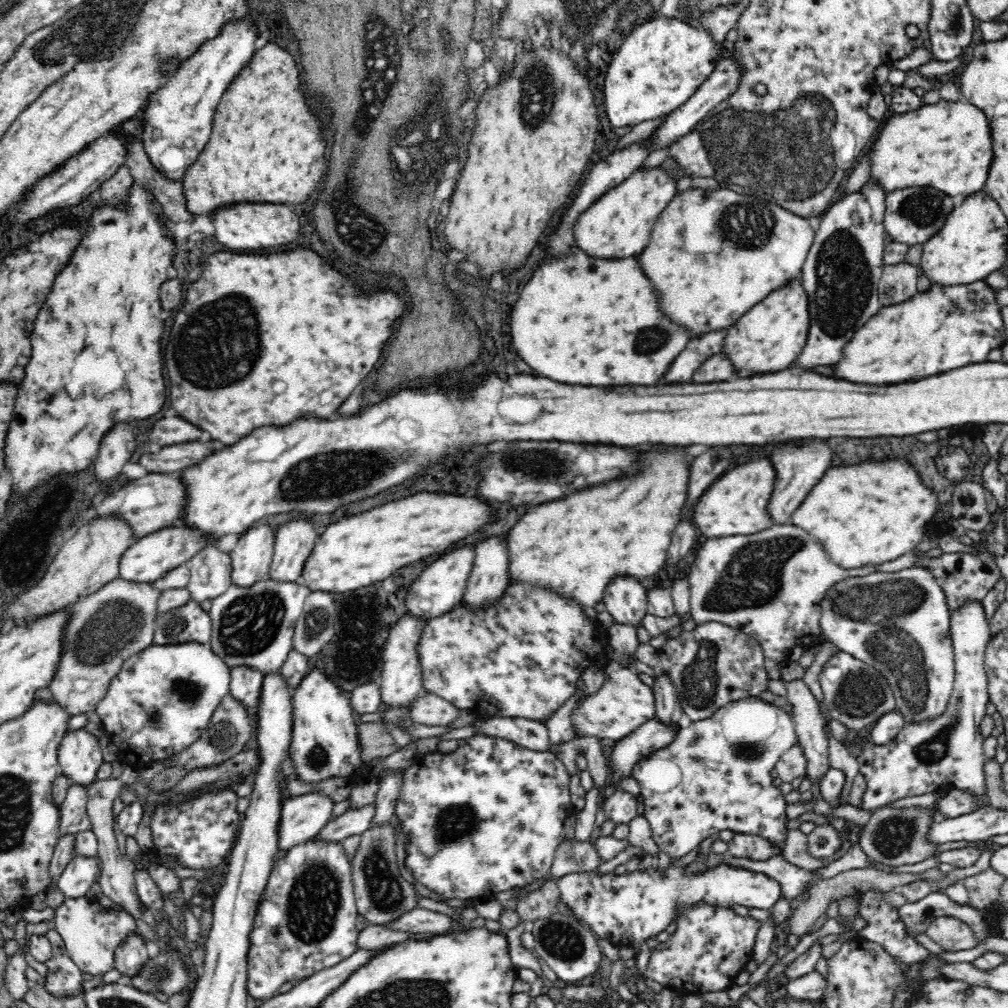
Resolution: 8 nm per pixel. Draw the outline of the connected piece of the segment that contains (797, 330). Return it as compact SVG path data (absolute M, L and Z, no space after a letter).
M800 276L769 294L727 328L722 342L722 355L726 355L734 370L750 370L754 374L780 372L790 368L802 352L810 328L809 297L800 283Z

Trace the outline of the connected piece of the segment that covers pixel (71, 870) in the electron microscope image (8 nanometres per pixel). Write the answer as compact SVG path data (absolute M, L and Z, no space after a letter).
M74 857L58 881L64 900L82 897L97 880L99 871L95 858Z

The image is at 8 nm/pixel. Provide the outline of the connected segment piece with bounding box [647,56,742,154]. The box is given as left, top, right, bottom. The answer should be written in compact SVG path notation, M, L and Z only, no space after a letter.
M728 56L719 60L714 70L710 73L710 76L698 87L698 90L696 90L682 106L679 106L676 110L673 110L666 117L662 118L662 122L658 124L658 128L654 128L654 132L652 132L647 139L648 154L656 152L656 150L669 148L669 146L674 144L681 136L692 132L697 122L702 121L708 112L717 104L720 104L722 100L726 100L726 98L738 88L740 74L742 74L740 65L736 65Z

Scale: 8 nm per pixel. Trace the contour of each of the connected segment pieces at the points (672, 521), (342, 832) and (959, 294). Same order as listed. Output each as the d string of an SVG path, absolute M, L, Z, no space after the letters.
M656 446L648 452L644 452L644 470L638 476L630 476L630 478L622 478L622 480L612 480L604 486L594 486L588 488L584 492L576 492L572 496L568 496L566 500L556 500L556 502L548 502L544 506L534 508L532 512L528 512L526 516L522 516L512 530L508 530L505 535L506 549L508 549L508 576L510 583L522 583L528 587L542 587L546 591L554 591L558 597L562 599L572 599L576 605L584 608L594 608L599 602L602 602L606 587L619 576L634 577L641 582L642 579L653 577L666 563L666 554L671 543L674 529L680 520L680 510L684 506L686 500L686 492L688 492L688 474L690 474L690 466L686 460L686 450L684 448L676 448L676 446Z
M374 805L359 809L348 809L342 816L326 823L322 830L315 836L318 843L342 842L352 835L361 835L370 827L374 816Z
M983 280L947 287L932 285L925 293L917 292L910 302L882 307L878 314L871 316L842 348L842 358L834 364L832 370L834 378L858 384L888 386L922 380L926 376L962 368L966 364L984 362L990 350L1000 349L1003 345L1002 332L1006 328L1002 323L1001 310L995 292Z

